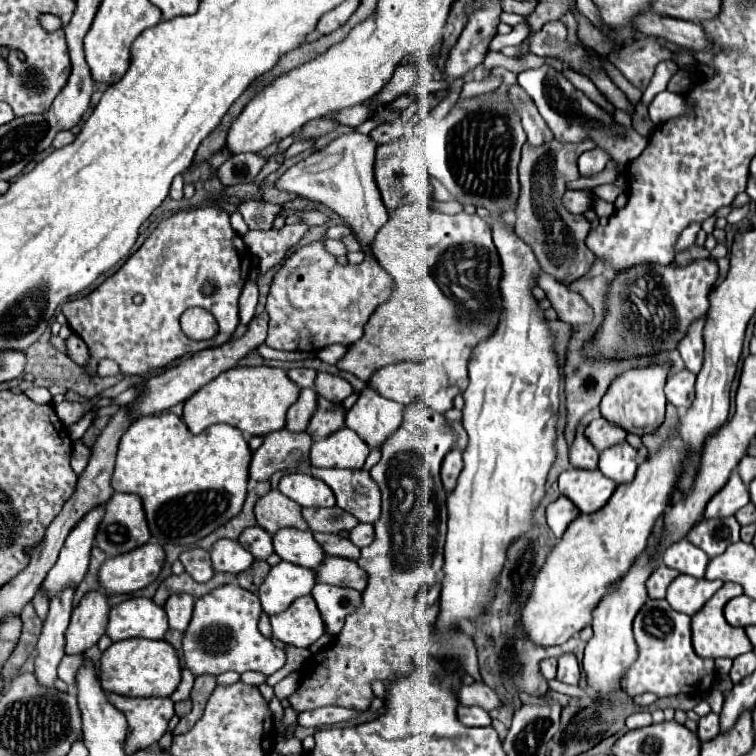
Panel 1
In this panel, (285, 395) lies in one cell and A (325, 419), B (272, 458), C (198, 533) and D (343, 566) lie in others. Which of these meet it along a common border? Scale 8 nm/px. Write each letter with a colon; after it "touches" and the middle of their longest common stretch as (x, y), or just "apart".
A: apart
B: touches (273, 432)
C: touches (212, 425)
D: apart

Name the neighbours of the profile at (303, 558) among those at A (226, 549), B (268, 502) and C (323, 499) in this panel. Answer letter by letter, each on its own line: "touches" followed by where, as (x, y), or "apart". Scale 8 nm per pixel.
A: apart
B: touches (290, 527)
C: apart

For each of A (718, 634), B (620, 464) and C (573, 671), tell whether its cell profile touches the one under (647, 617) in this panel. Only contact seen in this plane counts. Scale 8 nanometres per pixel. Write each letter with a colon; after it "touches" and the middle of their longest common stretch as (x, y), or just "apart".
A: touches (693, 646)
B: apart
C: apart

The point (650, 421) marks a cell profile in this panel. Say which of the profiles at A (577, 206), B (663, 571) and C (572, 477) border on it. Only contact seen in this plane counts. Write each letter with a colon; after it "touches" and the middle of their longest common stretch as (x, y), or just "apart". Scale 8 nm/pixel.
A: apart
B: apart
C: apart

